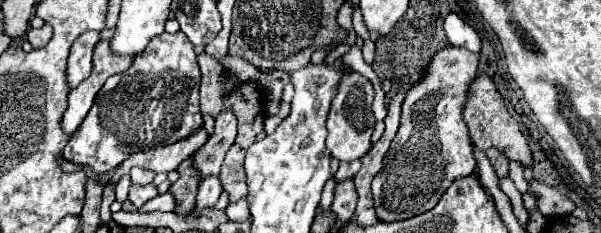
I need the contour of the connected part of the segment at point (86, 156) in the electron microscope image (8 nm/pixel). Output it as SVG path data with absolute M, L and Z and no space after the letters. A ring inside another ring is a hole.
M181 30L177 34L163 32L155 36L147 44L147 48L135 56L131 70L115 74L103 84L87 118L69 138L63 150L63 158L73 164L87 166L95 174L105 174L115 170L115 166L125 160L125 146L165 146L187 138L191 132L203 126L203 118L199 112L199 82L201 70L197 66L197 54L193 52L193 44L189 42L189 38Z

